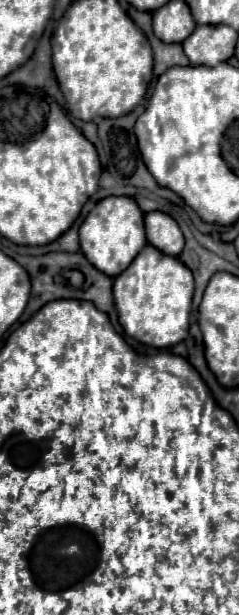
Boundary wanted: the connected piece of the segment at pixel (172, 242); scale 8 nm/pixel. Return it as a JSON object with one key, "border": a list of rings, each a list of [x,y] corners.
{"border":[[[147,212],[145,214],[145,232],[147,242],[157,246],[157,250],[179,256],[183,250],[183,234],[179,224],[165,212]]]}

